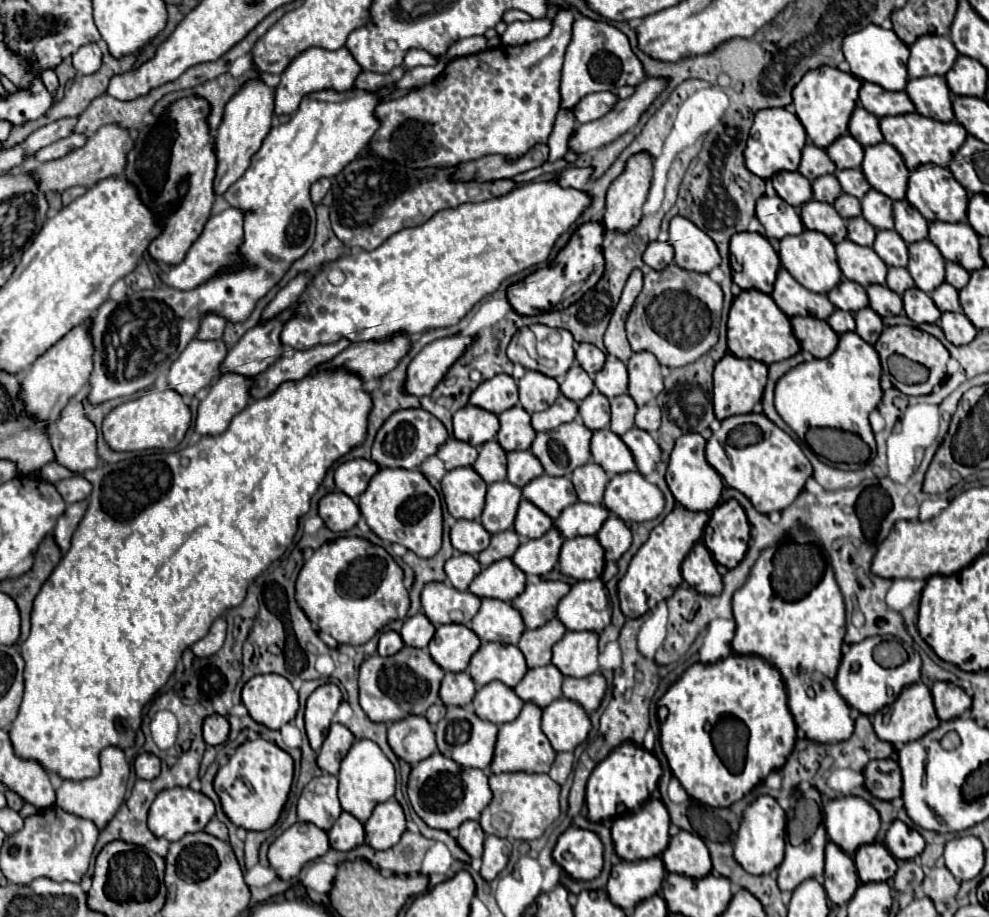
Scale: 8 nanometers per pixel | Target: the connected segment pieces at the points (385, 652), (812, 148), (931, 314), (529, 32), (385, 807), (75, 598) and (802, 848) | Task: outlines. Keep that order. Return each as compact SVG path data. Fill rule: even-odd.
M385 631L385 633L379 637L379 655L381 655L381 657L395 655L401 647L403 647L403 639L401 639L401 635L395 633L395 631Z
M809 143L803 147L803 155L801 155L801 163L799 163L799 173L803 177L807 177L809 181L815 181L821 175L829 175L835 173L837 167L835 163L829 159L827 151Z
M911 287L903 293L903 311L915 323L935 323L941 317L941 311L933 303L931 295Z
M549 3L547 15L543 19L529 19L529 21L513 21L507 25L507 31L501 35L501 41L505 45L517 46L543 39L553 29L553 19L559 13L559 5Z
M395 799L377 803L373 815L365 823L365 843L377 851L393 847L405 831L405 815Z
M337 371L337 375L307 375L297 383L283 383L273 395L265 399L249 403L245 411L237 413L231 425L215 437L201 437L195 445L181 451L145 453L113 465L101 463L97 471L85 471L83 477L89 479L89 483L93 485L87 513L73 533L71 549L67 551L67 555L63 555L57 569L51 573L51 577L45 581L39 595L35 597L31 611L31 633L21 645L21 655L25 659L25 695L19 715L7 731L19 759L37 761L45 771L55 773L61 779L83 781L101 773L99 753L105 747L113 745L119 749L127 749L135 745L135 737L143 721L143 707L155 697L157 691L163 689L167 679L173 675L183 651L203 639L211 623L221 617L225 609L241 605L249 583L275 559L279 559L291 545L299 527L299 519L309 511L311 497L321 485L327 469L353 447L363 443L367 435L371 397L361 389L361 385L363 381L357 379L357 375L349 375L347 371ZM181 457L189 457L189 467L181 467Z
M823 823L817 827L815 835L801 843L799 847L793 847L791 843L785 845L785 859L779 865L779 889L781 891L793 891L801 881L813 877L819 883L823 881L823 853L827 845L827 833Z

